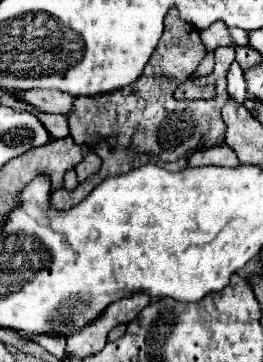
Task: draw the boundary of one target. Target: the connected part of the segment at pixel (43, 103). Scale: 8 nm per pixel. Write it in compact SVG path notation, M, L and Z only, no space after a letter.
M54 89L16 91L16 95L40 111L52 111L52 113L62 113L62 115L68 115L74 101L74 97L70 97L68 93L54 91Z

